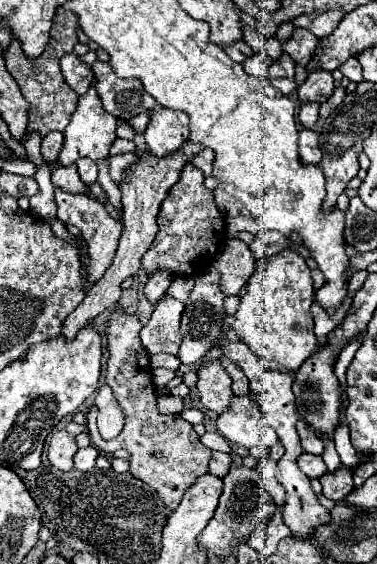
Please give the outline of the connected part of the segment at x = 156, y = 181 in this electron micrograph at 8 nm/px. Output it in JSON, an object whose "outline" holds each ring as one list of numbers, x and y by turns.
{"outline":[[185,142,181,148,175,153,165,156,165,158,157,158,149,152,135,152,139,156,139,162,135,166,129,168,127,172,127,180,121,186,121,194,123,194,123,234,119,240,119,248,115,254,115,260,111,264,111,268,105,272,105,276,87,292,85,300,75,308,75,312,71,312,67,316,67,320,63,322,63,338,67,342,73,342,77,338,77,332,87,326,89,322,93,322,103,310,111,308,119,298,121,298,121,282,133,274,137,274,137,270,141,268,141,258,145,254,145,250,151,246,155,234,157,234,157,214,159,208,163,204,163,200,167,198,171,186,175,182,179,182,179,174,183,170,183,166,187,162,191,162,191,158,195,158,195,154,199,154,203,150,203,146,193,144,193,142]]}

